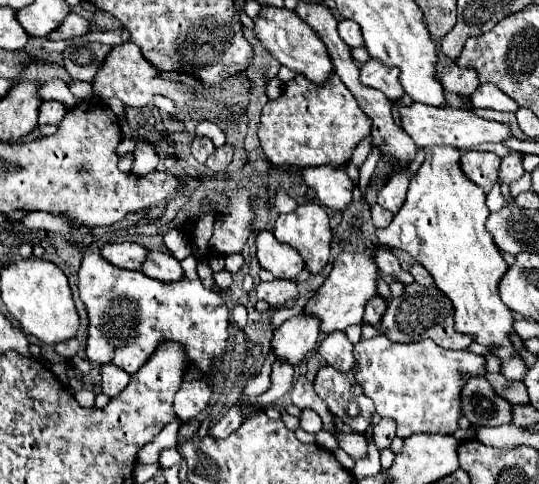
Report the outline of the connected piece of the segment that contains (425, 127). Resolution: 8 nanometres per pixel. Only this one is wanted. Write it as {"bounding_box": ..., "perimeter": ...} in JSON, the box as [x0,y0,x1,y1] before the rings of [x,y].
{"bounding_box":[399,104,511,152],"perimeter":[[[411,104],[411,106],[399,106],[399,118],[401,118],[401,128],[413,138],[413,142],[423,148],[431,146],[431,142],[443,142],[459,148],[461,152],[467,148],[473,148],[483,142],[503,142],[511,138],[511,132],[505,124],[483,120],[475,116],[471,110],[455,110],[455,108],[433,108],[427,104]]]}

